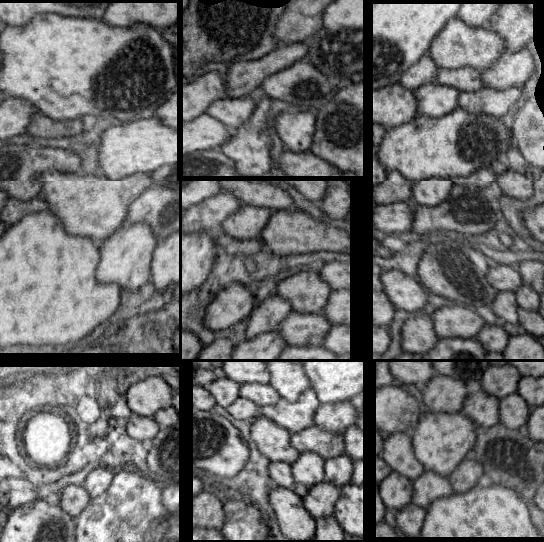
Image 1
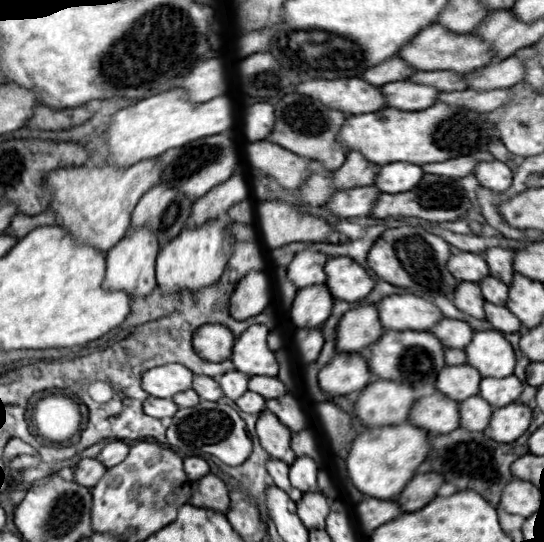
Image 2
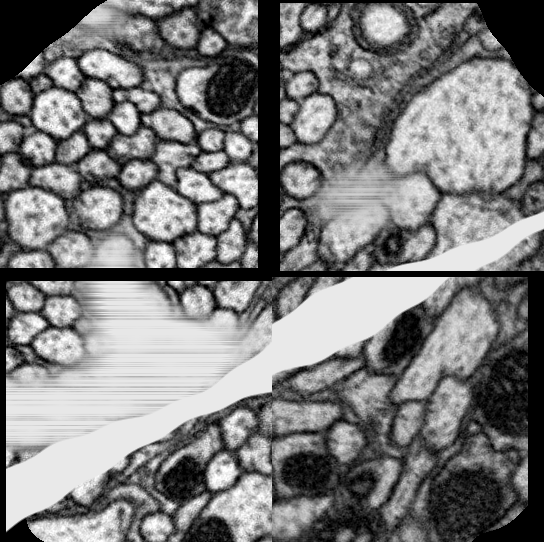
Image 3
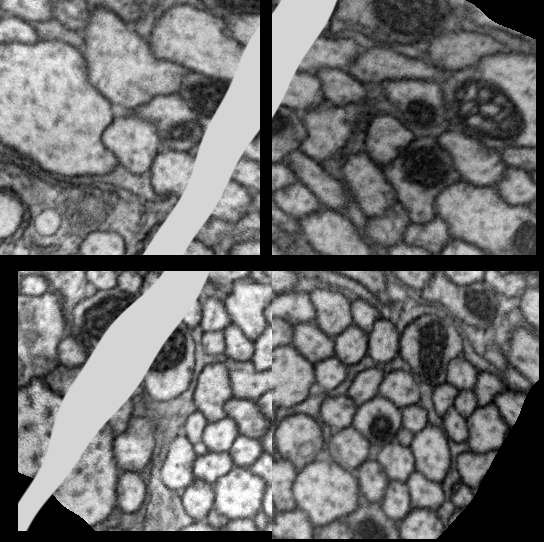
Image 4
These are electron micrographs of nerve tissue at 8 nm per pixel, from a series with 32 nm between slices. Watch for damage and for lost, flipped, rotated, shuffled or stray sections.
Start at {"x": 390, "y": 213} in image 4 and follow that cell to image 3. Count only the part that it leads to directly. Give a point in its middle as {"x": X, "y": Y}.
{"x": 271, "y": 423}

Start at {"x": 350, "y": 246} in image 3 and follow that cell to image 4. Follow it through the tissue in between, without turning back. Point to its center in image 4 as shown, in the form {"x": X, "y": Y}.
{"x": 178, "y": 174}

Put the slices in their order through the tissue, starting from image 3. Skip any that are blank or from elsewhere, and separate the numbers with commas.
3, 2, 1, 4

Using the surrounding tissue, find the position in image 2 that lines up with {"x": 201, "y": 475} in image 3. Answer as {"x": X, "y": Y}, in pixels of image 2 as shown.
{"x": 421, "y": 186}

